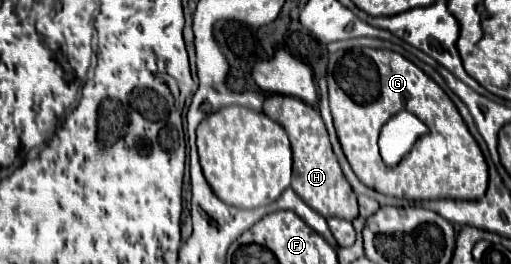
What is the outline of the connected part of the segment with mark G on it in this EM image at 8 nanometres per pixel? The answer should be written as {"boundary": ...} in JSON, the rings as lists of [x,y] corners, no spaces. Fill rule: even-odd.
{"boundary":[[[349,49],[329,57],[327,67],[329,105],[337,137],[353,173],[375,191],[409,201],[435,199],[433,195],[453,195],[453,199],[479,199],[487,191],[487,163],[469,133],[463,117],[449,95],[403,55],[387,49]],[[399,111],[417,115],[429,127],[429,137],[421,137],[397,167],[387,167],[379,157],[377,135],[381,127]]]}

